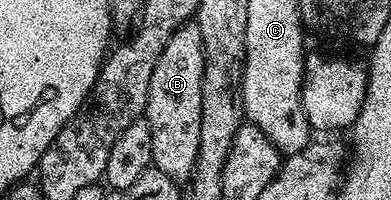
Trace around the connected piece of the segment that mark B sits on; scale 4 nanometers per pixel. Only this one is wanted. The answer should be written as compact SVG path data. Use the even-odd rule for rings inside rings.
M197 21L181 26L164 44L148 88L145 120L152 128L152 165L175 180L189 179L200 148L200 108L204 84L204 48Z

